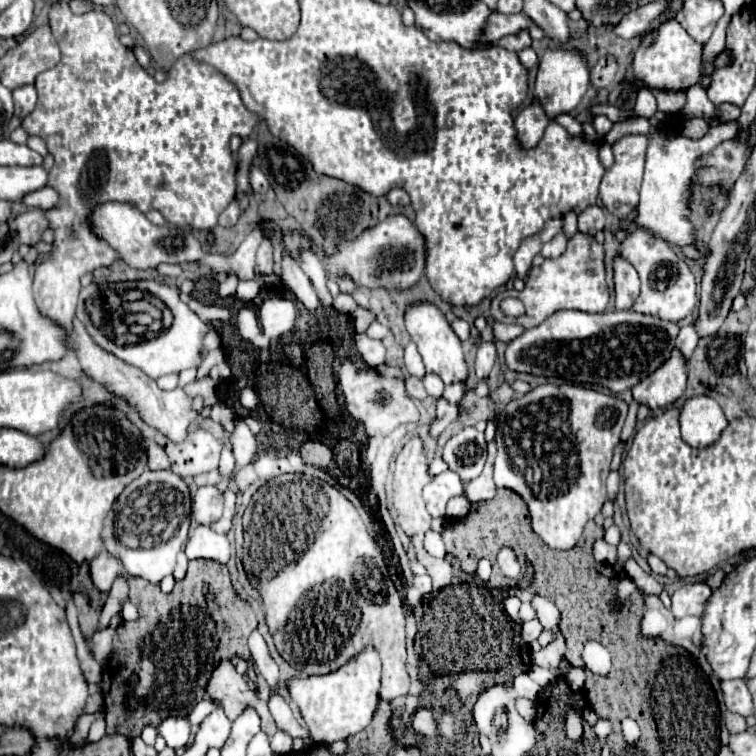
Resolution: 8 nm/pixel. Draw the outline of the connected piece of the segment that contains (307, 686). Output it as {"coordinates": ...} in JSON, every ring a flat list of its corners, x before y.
{"coordinates":[[364,647,364,651,354,655,348,663,344,663,344,667,338,667,332,673,310,677,300,675,286,681,290,697,300,707,300,713,316,743,328,745,338,739,348,739,370,725,380,701,380,671,382,661,378,651,374,647]]}

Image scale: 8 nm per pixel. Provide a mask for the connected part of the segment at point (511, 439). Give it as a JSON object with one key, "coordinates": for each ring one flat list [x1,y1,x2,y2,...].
{"coordinates":[[566,383,538,385,524,397,516,397,506,405,496,431,498,457,494,463,494,483,496,487,516,491,526,501,532,515,532,529,548,547,558,551,576,547,584,525,600,513,606,501,606,477,610,473,612,451,620,441,626,413,626,401]]}

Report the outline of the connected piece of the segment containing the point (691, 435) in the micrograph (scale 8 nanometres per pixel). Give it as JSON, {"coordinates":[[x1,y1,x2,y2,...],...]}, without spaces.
{"coordinates":[[698,395,684,401,680,411,682,439,690,447,708,447,728,425,720,405,710,395]]}

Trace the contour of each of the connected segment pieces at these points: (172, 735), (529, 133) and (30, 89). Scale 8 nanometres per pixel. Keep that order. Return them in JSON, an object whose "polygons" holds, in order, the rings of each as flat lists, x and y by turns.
{"polygons":[[[168,717,158,725,158,733,166,739,166,745,172,749,184,747,190,739,190,723,186,717]],[[534,101,532,105,524,107,514,121,520,143,524,147,534,147,542,139,548,123,550,123,550,119,548,119,540,101]],[[34,85,16,87,16,89,12,91,12,95,14,95,14,113,16,113,18,117,26,117,28,113,34,111,36,99,38,99]]]}

